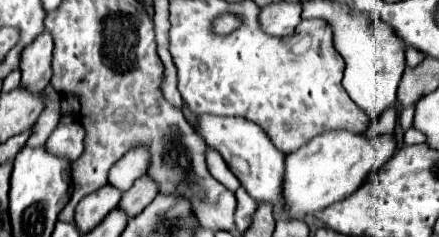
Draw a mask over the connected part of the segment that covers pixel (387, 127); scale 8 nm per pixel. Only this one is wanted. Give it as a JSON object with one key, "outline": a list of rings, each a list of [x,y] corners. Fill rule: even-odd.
{"outline":[[[391,107],[389,111],[385,111],[385,115],[377,121],[377,123],[373,123],[367,131],[365,131],[365,135],[373,135],[373,137],[379,137],[379,135],[385,135],[385,133],[393,133],[393,127],[395,127],[395,107]]]}

